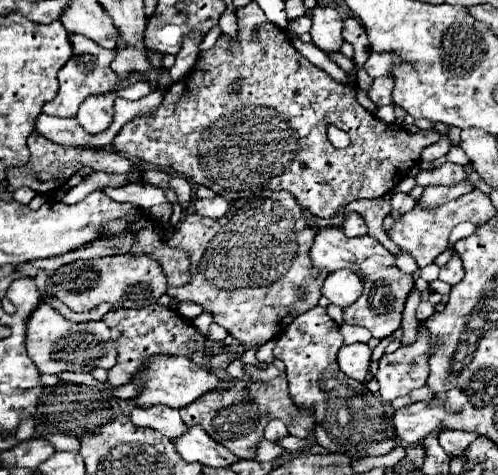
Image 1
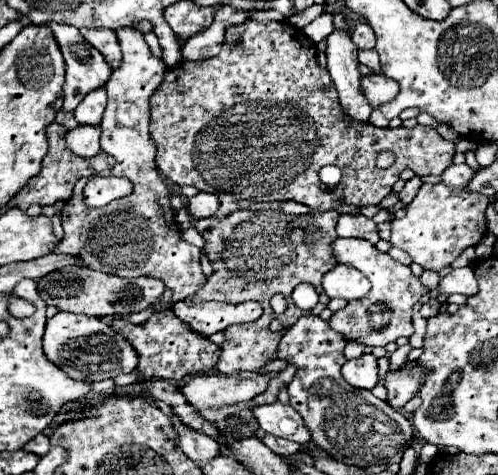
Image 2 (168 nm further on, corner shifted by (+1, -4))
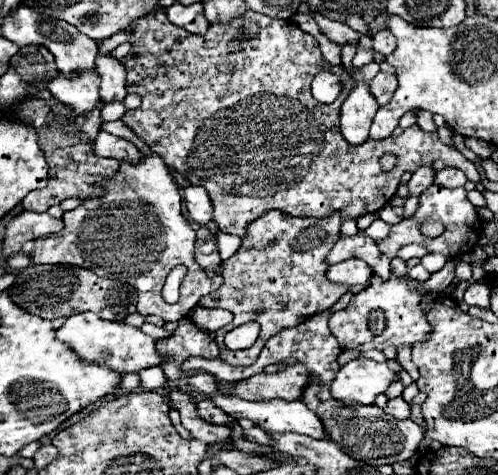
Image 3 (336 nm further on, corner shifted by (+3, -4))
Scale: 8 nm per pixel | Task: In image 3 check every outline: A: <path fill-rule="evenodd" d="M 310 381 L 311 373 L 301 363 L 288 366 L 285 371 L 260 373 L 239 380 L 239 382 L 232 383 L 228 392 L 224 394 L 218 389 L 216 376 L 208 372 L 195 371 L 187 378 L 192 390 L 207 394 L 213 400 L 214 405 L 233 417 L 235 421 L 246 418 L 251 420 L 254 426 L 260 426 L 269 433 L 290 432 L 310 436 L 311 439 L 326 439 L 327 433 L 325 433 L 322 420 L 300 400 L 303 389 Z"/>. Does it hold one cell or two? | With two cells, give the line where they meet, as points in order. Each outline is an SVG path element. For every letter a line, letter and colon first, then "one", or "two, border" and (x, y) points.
A: two, border (225, 394), (247, 400), (273, 398), (299, 400)

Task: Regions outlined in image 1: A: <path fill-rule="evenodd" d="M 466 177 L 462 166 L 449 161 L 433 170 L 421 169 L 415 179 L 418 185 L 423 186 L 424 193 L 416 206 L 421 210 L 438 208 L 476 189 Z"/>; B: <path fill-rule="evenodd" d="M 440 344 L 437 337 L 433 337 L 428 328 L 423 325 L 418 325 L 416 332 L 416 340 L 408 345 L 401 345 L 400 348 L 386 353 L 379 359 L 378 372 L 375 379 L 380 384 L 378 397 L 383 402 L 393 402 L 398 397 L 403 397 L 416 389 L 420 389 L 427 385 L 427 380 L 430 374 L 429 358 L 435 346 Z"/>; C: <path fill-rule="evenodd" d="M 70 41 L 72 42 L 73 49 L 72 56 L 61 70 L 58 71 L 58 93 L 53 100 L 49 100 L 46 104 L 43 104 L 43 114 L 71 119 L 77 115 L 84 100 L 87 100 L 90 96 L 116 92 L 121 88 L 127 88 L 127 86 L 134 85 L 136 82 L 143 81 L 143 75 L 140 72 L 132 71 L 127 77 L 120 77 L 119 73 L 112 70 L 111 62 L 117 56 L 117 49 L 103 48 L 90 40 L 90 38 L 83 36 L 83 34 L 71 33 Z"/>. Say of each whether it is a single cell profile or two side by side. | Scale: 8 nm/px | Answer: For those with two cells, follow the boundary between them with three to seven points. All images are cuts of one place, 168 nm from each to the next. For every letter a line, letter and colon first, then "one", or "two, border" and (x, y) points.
A: two, border (465, 179), (453, 185), (428, 185), (424, 188)
B: one
C: one

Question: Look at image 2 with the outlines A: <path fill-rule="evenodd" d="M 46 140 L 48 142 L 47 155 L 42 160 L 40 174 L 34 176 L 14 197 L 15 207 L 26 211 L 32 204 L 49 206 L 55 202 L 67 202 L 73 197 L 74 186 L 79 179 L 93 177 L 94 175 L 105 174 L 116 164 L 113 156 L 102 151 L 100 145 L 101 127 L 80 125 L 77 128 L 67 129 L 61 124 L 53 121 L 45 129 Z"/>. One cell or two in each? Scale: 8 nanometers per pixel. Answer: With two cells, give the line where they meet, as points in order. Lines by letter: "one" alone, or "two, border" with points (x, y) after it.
A: two, border (68, 130), (64, 135), (64, 142), (74, 153), (89, 157), (97, 155), (101, 150)

